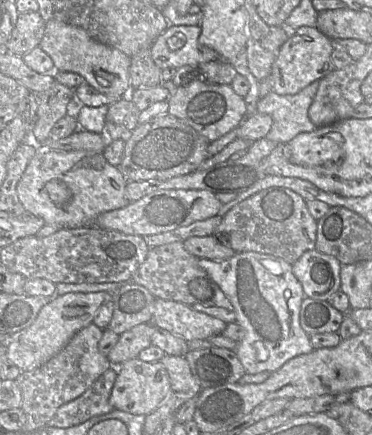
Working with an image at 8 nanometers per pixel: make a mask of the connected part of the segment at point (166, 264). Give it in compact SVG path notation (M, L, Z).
M183 242L150 248L145 261L134 273L132 282L148 289L155 298L181 302L227 324L236 323L232 303L209 274L199 266L199 258L185 249Z

